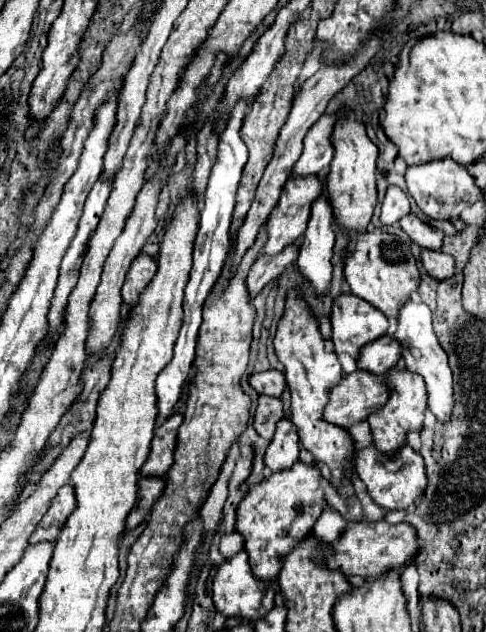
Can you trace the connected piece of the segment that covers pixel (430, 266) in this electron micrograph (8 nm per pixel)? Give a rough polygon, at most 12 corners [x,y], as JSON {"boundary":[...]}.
{"boundary":[[423,250],[421,262],[431,278],[447,280],[455,260],[445,252]]}

